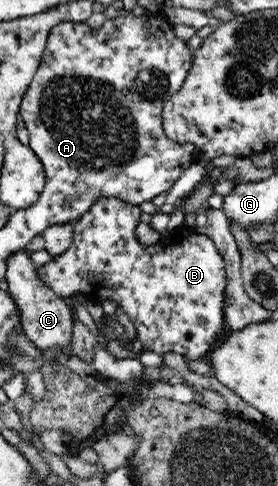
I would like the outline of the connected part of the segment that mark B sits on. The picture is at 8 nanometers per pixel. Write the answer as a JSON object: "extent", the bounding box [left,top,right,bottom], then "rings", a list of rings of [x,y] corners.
{"extent":[38,197,228,361],"rings":[[[114,197],[100,199],[73,223],[70,247],[38,267],[38,276],[56,295],[77,294],[88,302],[112,301],[117,307],[121,306],[134,322],[137,337],[146,351],[162,356],[174,351],[187,361],[202,361],[228,332],[224,322],[227,274],[222,254],[206,234],[197,234],[184,225],[176,228],[174,239],[163,237],[157,244],[144,246],[136,236],[142,213],[138,204],[124,203]]]}

